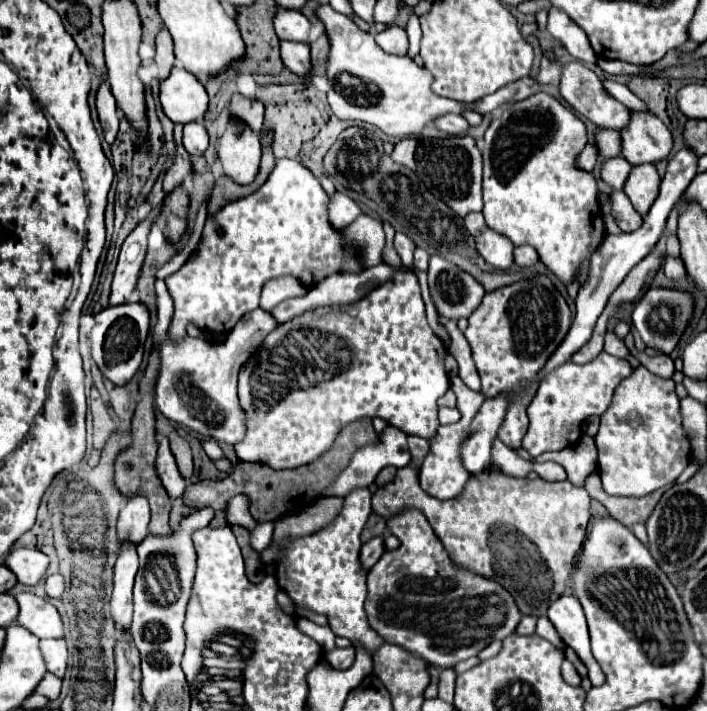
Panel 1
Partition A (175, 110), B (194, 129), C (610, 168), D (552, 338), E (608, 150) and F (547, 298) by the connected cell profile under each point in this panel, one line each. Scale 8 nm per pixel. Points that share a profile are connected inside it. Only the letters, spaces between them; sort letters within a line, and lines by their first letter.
A
B
C
D F
E

